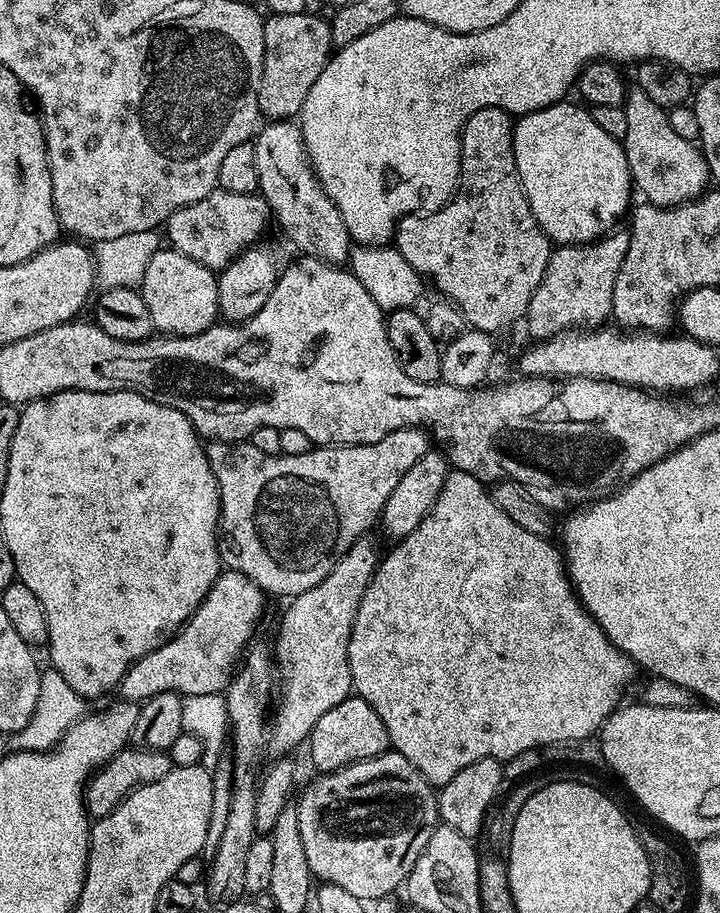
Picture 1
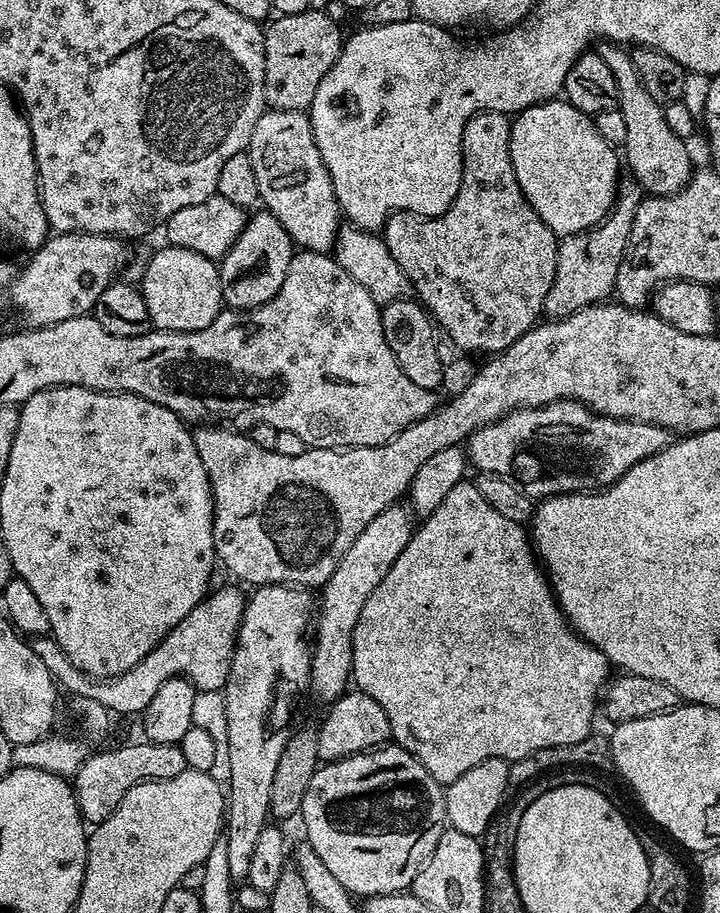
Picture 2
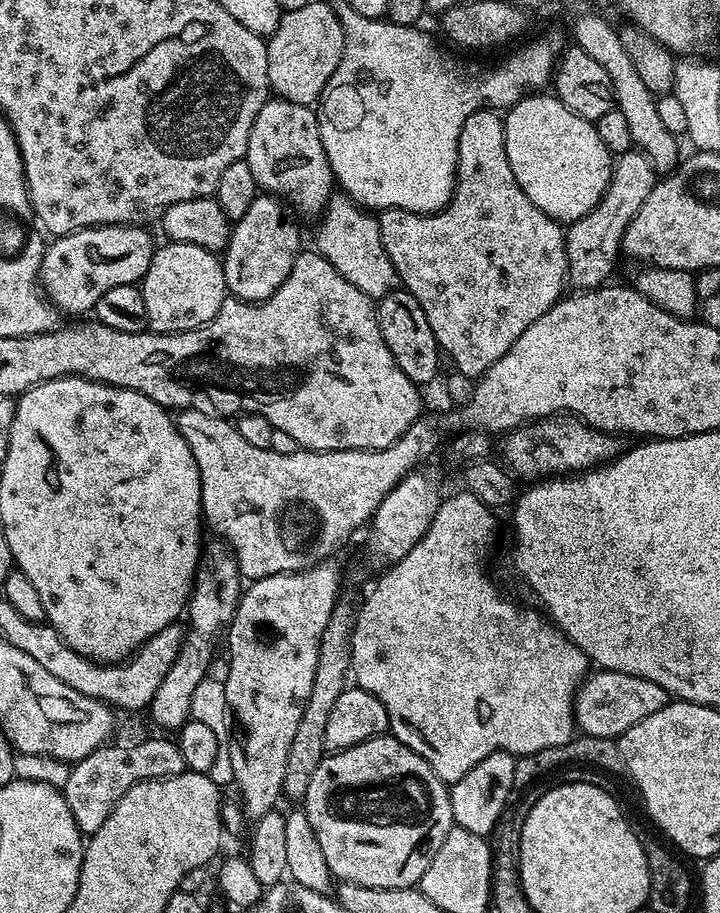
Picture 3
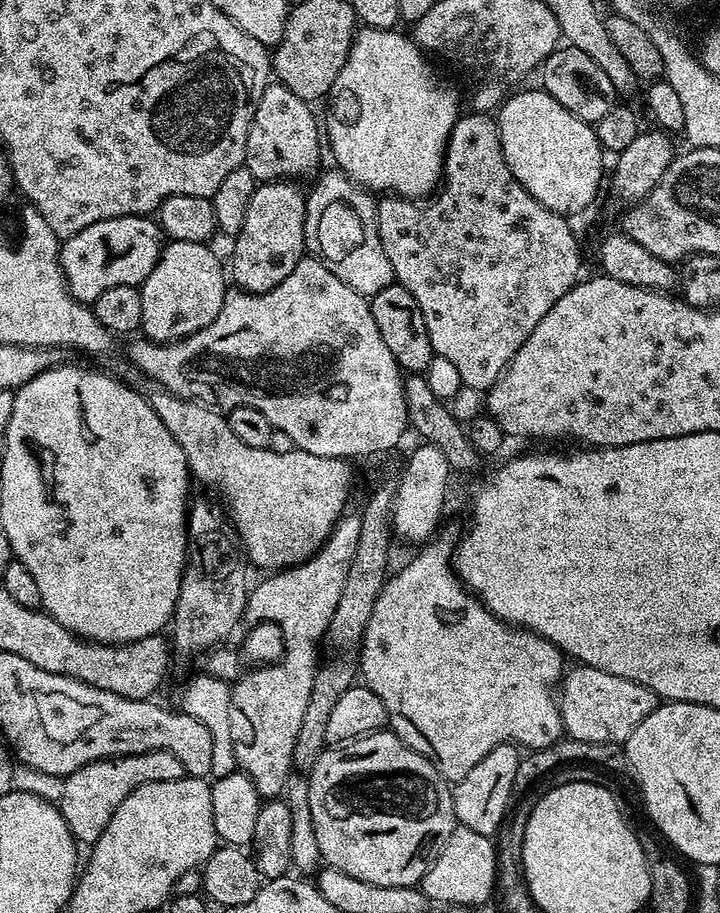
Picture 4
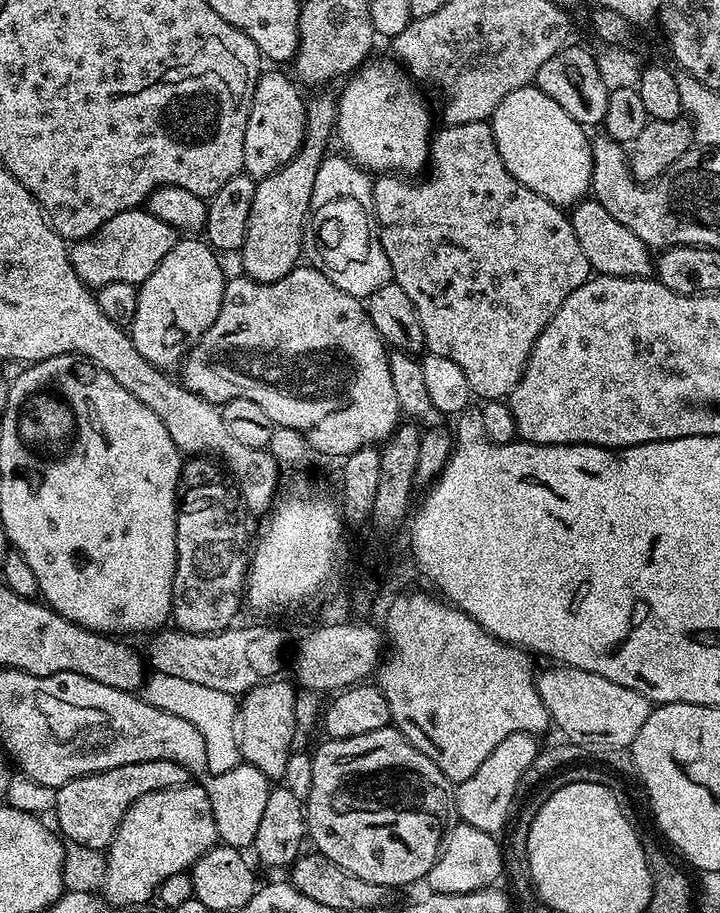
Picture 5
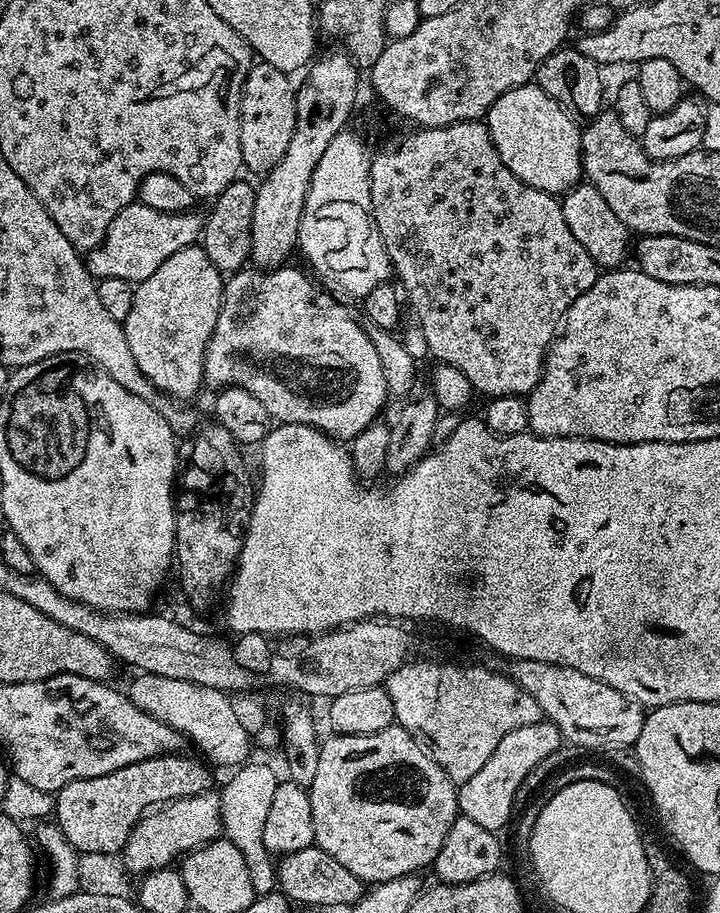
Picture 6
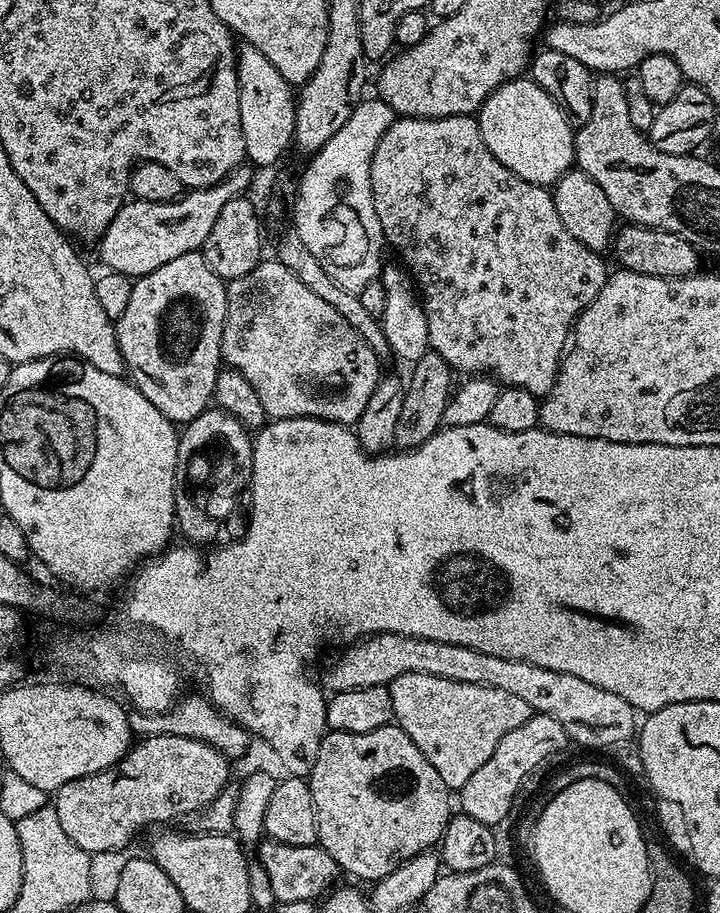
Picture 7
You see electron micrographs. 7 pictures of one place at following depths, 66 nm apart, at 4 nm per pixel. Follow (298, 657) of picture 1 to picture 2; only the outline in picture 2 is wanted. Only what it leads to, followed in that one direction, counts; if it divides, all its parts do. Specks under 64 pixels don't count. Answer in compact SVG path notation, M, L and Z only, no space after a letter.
M400 507L382 510L382 514L378 514L374 522L370 522L370 526L366 526L366 530L362 530L354 542L350 542L350 550L342 554L334 574L330 574L328 581L319 589L318 615L314 620L314 643L311 645L310 692L312 688L313 694L325 702L343 696L349 687L352 675L352 635L358 614L362 614L366 598L374 594L374 586L386 578L390 566L394 566L398 554L406 550L406 542L410 542L412 537L413 517L407 507Z

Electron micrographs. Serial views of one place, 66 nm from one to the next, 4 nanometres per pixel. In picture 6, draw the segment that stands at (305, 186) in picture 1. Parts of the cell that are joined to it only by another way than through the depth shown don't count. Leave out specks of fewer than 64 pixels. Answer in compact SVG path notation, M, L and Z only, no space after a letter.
M264 61L255 63L244 79L243 94L240 98L240 132L239 145L242 149L244 168L257 176L264 175L273 168L286 152L286 147L293 138L294 121L297 117L295 85L290 82L291 77L270 66Z

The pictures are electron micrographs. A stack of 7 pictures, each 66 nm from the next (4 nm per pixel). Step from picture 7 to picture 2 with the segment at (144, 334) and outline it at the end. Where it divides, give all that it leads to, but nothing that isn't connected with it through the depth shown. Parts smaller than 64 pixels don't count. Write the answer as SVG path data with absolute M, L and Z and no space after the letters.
M164 246L152 256L144 272L142 291L146 310L150 310L153 329L161 332L193 332L214 322L222 310L220 269L217 261L206 258L194 250Z

